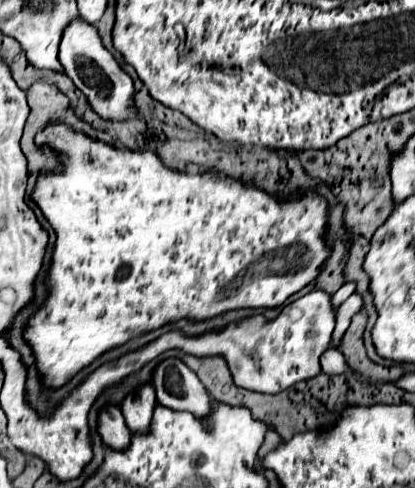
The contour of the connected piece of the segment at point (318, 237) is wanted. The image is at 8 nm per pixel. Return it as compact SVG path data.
M50 124L42 132L38 132L36 144L52 146L56 152L60 152L62 164L64 164L64 172L42 174L38 178L34 192L32 192L32 198L36 200L36 204L40 206L40 210L44 212L44 216L48 218L52 228L56 230L56 248L52 254L52 266L50 266L48 278L46 278L50 294L48 294L48 300L34 314L34 318L30 320L30 324L24 332L26 342L32 346L32 350L36 354L38 370L46 378L48 386L56 388L56 386L66 384L78 370L88 366L102 352L124 344L128 338L132 338L138 332L158 328L166 322L176 322L180 318L202 320L202 318L210 318L210 316L216 316L220 312L234 310L234 308L280 306L290 294L298 292L300 288L304 288L308 282L312 282L318 276L318 268L322 266L322 262L328 256L328 254L322 254L322 250L326 250L324 240L322 240L322 232L324 232L324 226L328 220L326 218L328 204L324 198L320 198L312 192L304 194L300 200L278 202L276 198L268 196L266 192L254 190L250 186L242 186L236 180L228 180L228 178L222 178L222 176L210 174L210 172L206 172L206 174L182 174L182 172L176 172L176 170L162 166L160 158L154 152L118 150L106 142L92 140L92 138L84 136L82 132L76 132L76 130L72 130L68 126L60 126L60 124Z

